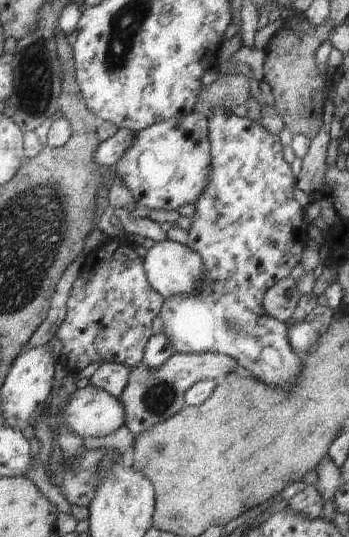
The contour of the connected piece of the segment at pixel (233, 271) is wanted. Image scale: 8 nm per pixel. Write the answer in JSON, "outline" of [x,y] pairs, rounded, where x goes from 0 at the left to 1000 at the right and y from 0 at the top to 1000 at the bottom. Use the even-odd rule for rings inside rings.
{"outline":[[[625,199],[610,201],[593,209],[593,225],[599,235],[599,266],[605,272],[605,328],[599,330],[599,343],[587,358],[573,363],[559,376],[559,395],[547,402],[550,423],[533,432],[530,454],[539,456],[573,480],[582,484],[587,508],[599,518],[599,536],[593,540],[567,542],[539,549],[510,549],[470,561],[461,579],[464,600],[470,603],[470,620],[487,635],[493,644],[510,657],[630,657],[650,665],[665,665],[688,682],[699,682],[711,693],[722,693],[722,702],[739,706],[768,719],[791,719],[808,726],[837,723],[851,704],[868,687],[865,665],[854,663],[831,644],[822,633],[822,607],[817,601],[797,600],[777,588],[762,585],[754,572],[756,546],[779,536],[802,520],[831,516],[831,507],[862,488],[871,464],[888,454],[883,439],[883,415],[877,413],[874,391],[845,371],[840,363],[840,350],[845,346],[845,331],[831,313],[831,305],[814,298],[811,272],[802,266],[799,253],[779,251],[748,233],[745,225],[725,225],[711,218],[682,218],[679,214],[659,214],[656,205],[642,209]]]}

